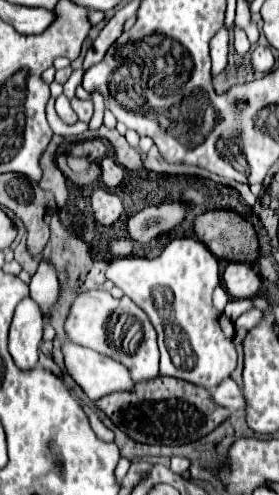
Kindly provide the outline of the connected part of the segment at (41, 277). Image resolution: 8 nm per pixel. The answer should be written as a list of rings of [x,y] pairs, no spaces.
[[[41,262],[37,274],[29,282],[29,294],[41,306],[41,310],[45,314],[45,322],[49,322],[47,312],[53,306],[53,302],[57,300],[57,292],[59,292],[59,282],[57,282],[55,268],[49,262]]]

